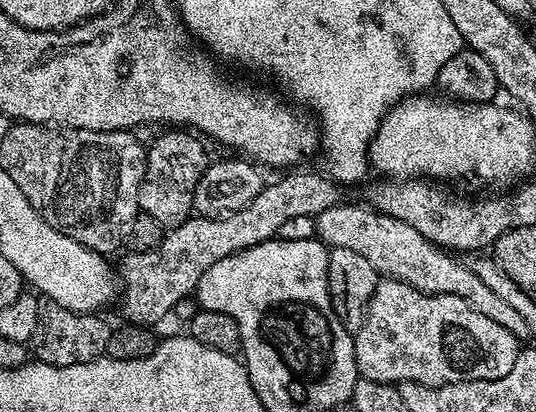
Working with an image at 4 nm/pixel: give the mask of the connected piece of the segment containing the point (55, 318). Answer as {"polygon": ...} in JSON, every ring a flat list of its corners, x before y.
{"polygon":[[44,297,38,298,37,303,38,319,31,340,31,355,36,362,66,367,90,363,105,355,113,327,100,319,100,314,63,309,63,305]]}

